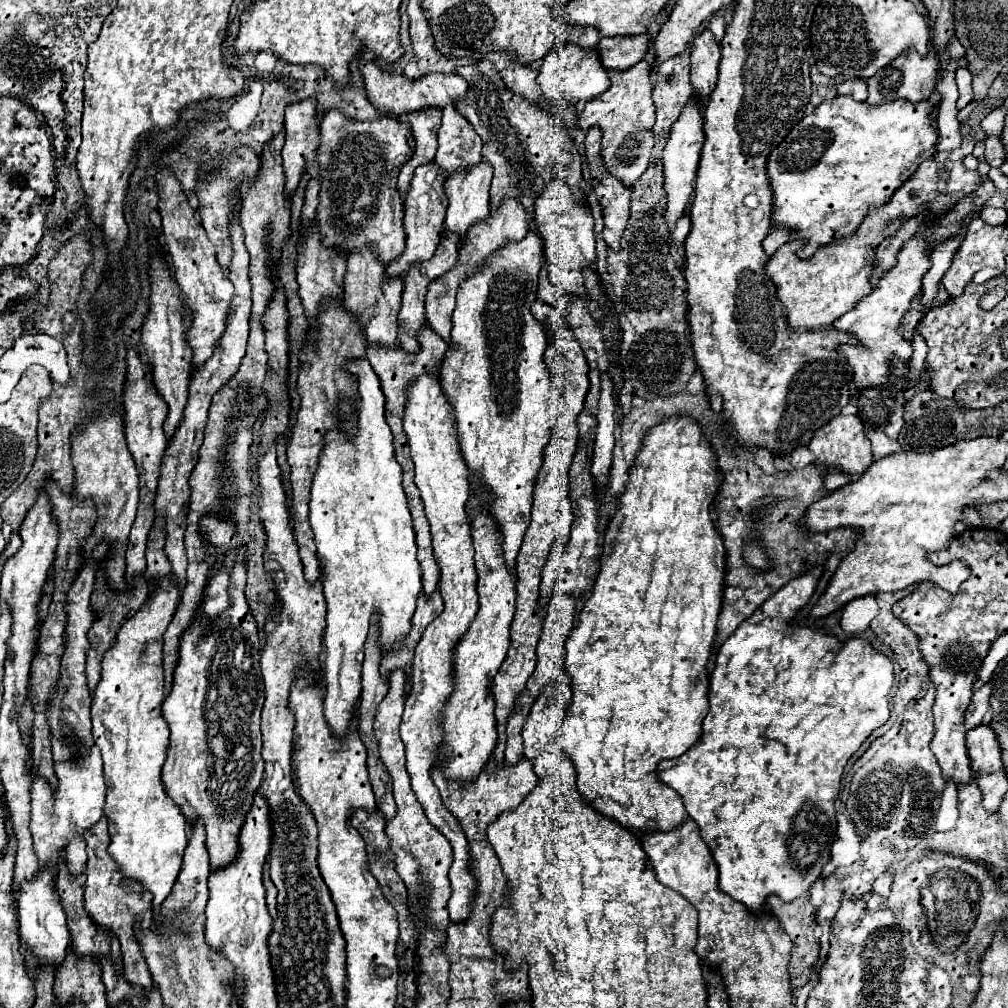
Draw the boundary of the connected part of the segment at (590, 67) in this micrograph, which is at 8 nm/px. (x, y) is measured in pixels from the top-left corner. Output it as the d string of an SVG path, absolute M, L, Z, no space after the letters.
M556 42L554 48L542 61L542 67L538 69L538 87L542 91L542 97L546 103L564 103L564 105L578 105L580 101L590 101L594 97L598 97L600 93L606 91L606 87L610 85L610 79L606 75L606 69L602 67L600 59L598 59L598 51L588 49L584 51L582 47L576 47L576 45L565 45L560 42Z

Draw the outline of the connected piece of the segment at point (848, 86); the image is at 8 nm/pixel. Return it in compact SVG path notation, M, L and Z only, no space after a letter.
M856 79L856 81L846 81L842 85L838 85L838 95L850 95L856 101L866 101L868 91L866 91L866 83Z

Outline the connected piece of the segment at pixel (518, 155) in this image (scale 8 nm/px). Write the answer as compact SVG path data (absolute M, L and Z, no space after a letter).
M482 59L474 65L458 67L458 73L468 83L468 95L458 105L458 109L484 141L482 161L494 169L490 185L490 205L498 207L506 197L516 199L526 209L530 231L540 235L534 201L538 195L542 195L548 181L564 179L574 197L584 197L580 189L582 159L576 145L572 143L560 121L554 119L546 109L540 109L540 105L536 103L526 103L526 99L518 99L518 95L512 95L504 87L490 61Z

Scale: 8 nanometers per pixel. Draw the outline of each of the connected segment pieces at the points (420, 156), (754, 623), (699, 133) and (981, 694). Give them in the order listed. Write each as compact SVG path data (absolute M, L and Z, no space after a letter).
M424 109L424 111L408 115L408 123L412 127L412 135L414 135L414 141L416 141L416 151L398 175L398 191L400 191L402 201L406 199L414 169L418 165L432 163L432 159L434 159L434 153L436 153L436 147L438 147L436 133L440 129L440 119L442 119L440 109Z
M814 567L812 571L804 573L800 579L792 579L792 583L786 583L780 591L776 591L776 595L772 595L772 599L762 603L762 607L756 609L752 613L752 617L748 617L744 623L740 623L740 627L724 641L724 645L718 649L714 673L710 675L710 693L708 693L710 711L708 711L704 725L702 725L702 737L684 755L680 755L676 759L662 761L658 765L658 779L664 785L672 787L678 795L682 795L682 801L684 801L688 815L698 823L700 835L708 843L708 847L714 855L714 861L718 865L718 871L720 871L720 875L718 875L720 889L726 895L730 895L734 901L744 903L756 915L762 913L766 899L770 895L778 895L784 903L792 903L794 899L808 895L812 885L822 877L822 869L830 861L830 847L832 847L834 837L836 837L834 803L836 803L838 793L840 793L840 781L842 781L844 767L846 767L848 759L864 743L864 739L874 729L884 725L890 717L888 695L890 695L890 689L892 689L894 673L892 673L892 663L886 655L872 649L872 645L864 639L846 639L846 641L840 643L836 637L826 635L822 631L788 629L786 627L788 621L798 613L798 609L802 609L802 605L808 603L810 595L814 593L814 587L816 587L820 573L822 573L822 567Z
M694 99L684 107L684 113L680 115L678 123L672 125L670 139L664 147L664 191L666 191L666 209L664 209L664 219L670 229L668 243L672 245L672 231L676 229L676 221L686 213L690 207L692 191L694 191L694 179L698 171L698 161L700 161L700 151L704 143L704 131L702 131L702 117L700 117L700 107L694 103Z
M986 683L982 689L978 689L974 695L972 695L972 703L968 705L966 709L966 715L964 715L964 727L970 731L972 727L976 725L982 725L986 721L986 713L990 709L990 693L992 693L992 685Z

